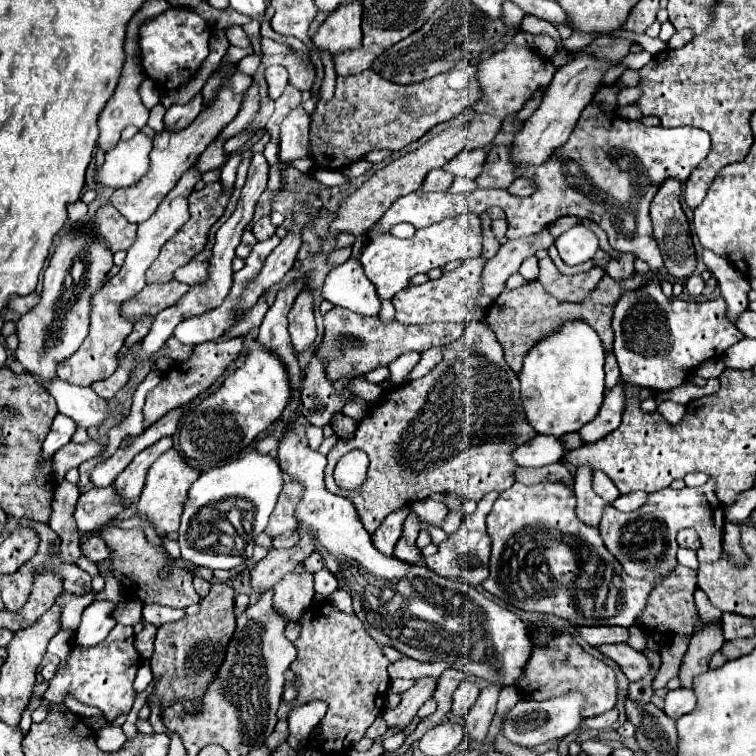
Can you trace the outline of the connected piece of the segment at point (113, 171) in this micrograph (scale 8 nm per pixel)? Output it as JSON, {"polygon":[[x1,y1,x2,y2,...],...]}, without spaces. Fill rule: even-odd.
{"polygon":[[141,131,129,141,119,141,113,151,105,153,105,163,95,173,95,181,109,187,129,187,137,183,149,169,151,149,151,139]]}

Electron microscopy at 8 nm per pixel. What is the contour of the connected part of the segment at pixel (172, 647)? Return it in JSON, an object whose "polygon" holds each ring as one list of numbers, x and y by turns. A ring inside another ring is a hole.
{"polygon":[[215,583,211,593,201,599,197,615,185,615,175,623,165,623,157,631,155,651,149,659,155,689,153,695,159,697,161,715,167,707,181,703,187,713,199,713,199,701,205,695,209,683,213,683,223,659,225,647,229,645,235,631,235,613,233,613,235,593,227,583]]}

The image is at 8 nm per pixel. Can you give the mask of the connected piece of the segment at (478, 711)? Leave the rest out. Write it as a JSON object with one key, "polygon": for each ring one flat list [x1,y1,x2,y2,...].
{"polygon":[[489,685,481,691,475,707,465,715,465,731,469,739,483,741,487,735,487,729,491,725,491,719,495,715,495,705,499,699,499,685]]}

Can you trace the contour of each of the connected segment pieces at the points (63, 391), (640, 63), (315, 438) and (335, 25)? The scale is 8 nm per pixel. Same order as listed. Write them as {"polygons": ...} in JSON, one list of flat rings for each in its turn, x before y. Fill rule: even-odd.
{"polygons":[[[55,379,45,389,55,397,59,413,71,417,79,427,101,427,109,417,107,401,101,399,91,387,77,387,67,381]],[[641,51,638,53,630,52,621,62,613,62,614,65,623,64,628,69,639,70,651,61,652,56,646,52]],[[307,427,307,443,311,449,317,449,323,441,323,429,319,427]],[[361,1,337,7,313,35,313,45,329,49,331,55,361,47]]]}

